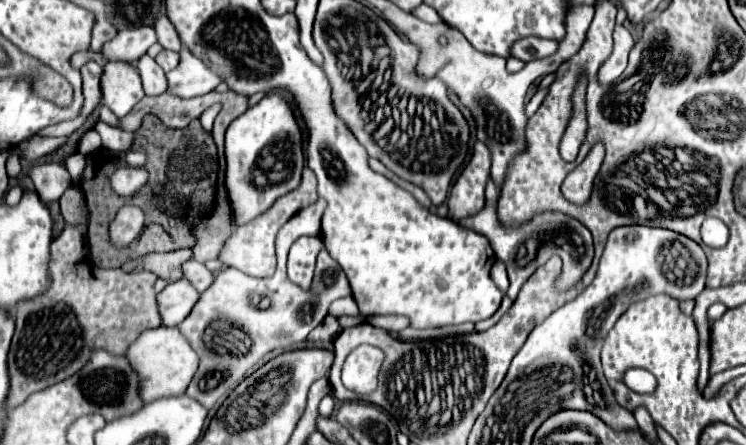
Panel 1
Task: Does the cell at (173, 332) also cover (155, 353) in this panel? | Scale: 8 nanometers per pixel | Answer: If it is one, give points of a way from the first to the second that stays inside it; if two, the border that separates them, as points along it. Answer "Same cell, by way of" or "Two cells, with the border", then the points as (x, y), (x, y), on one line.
Same cell, by way of (167, 345)

